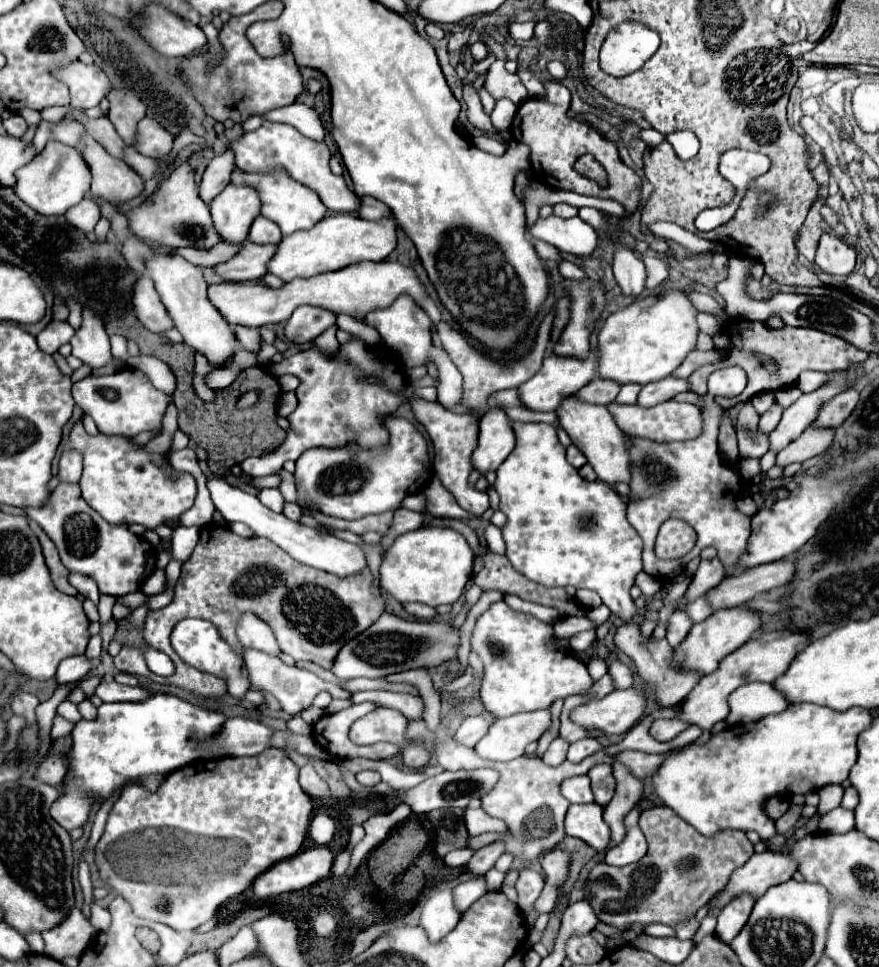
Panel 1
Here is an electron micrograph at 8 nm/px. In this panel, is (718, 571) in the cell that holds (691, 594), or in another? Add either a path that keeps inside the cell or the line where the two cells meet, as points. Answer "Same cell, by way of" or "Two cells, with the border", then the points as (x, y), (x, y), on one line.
Same cell, by way of (706, 584)

